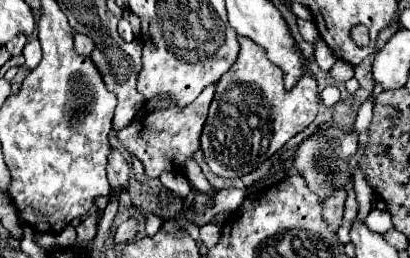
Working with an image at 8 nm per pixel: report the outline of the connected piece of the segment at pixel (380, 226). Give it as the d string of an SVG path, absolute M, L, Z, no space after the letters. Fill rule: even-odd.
M371 209L371 213L365 219L365 225L371 231L377 231L377 233L385 233L385 231L389 231L393 227L389 211L381 211L381 209Z

